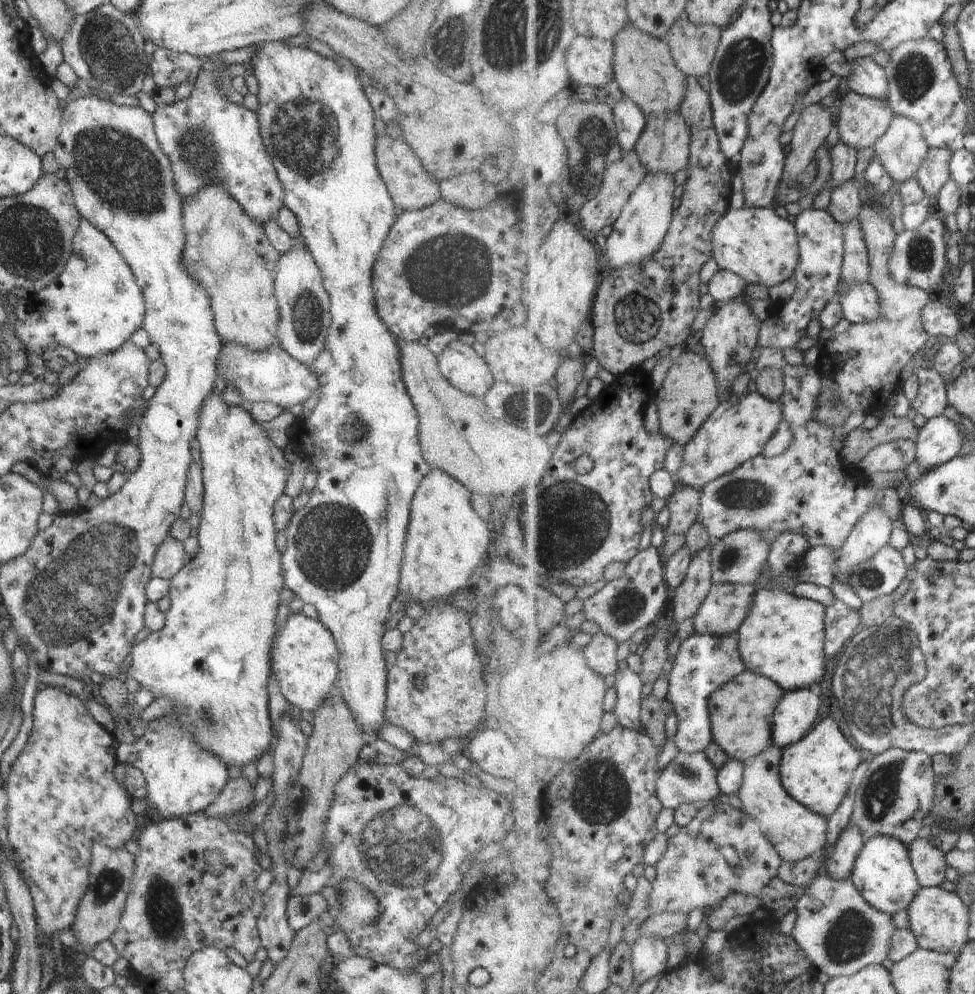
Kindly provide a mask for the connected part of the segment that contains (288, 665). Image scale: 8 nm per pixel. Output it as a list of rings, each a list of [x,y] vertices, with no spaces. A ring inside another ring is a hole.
[[[290,612],[285,625],[281,631],[275,633],[271,644],[271,670],[282,696],[289,704],[310,712],[318,708],[332,693],[339,694],[336,688],[338,657],[339,652],[332,633],[322,621],[312,619],[303,612]]]

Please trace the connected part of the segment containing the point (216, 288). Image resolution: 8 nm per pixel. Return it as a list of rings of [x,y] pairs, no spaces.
[[[219,183],[203,187],[199,193],[182,204],[186,244],[182,252],[184,266],[192,277],[205,288],[209,298],[216,332],[222,341],[231,341],[253,353],[281,346],[277,337],[280,322],[279,308],[275,297],[275,260],[280,256],[266,236],[262,225],[240,208],[240,205]]]

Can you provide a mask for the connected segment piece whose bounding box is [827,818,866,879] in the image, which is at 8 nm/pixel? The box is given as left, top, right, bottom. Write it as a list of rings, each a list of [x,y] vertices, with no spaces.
[[[852,820],[842,831],[834,851],[830,854],[827,867],[828,874],[836,879],[851,878],[856,860],[866,846],[864,831]]]

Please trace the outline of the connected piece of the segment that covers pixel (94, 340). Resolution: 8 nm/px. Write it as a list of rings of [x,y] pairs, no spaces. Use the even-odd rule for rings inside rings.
[[[82,219],[71,243],[73,253],[57,279],[40,292],[26,298],[30,316],[26,322],[17,320],[15,333],[24,343],[26,350],[34,354],[41,356],[45,348],[59,344],[88,360],[115,351],[122,343],[130,340],[132,333],[143,326],[146,307],[132,269],[100,229]]]

